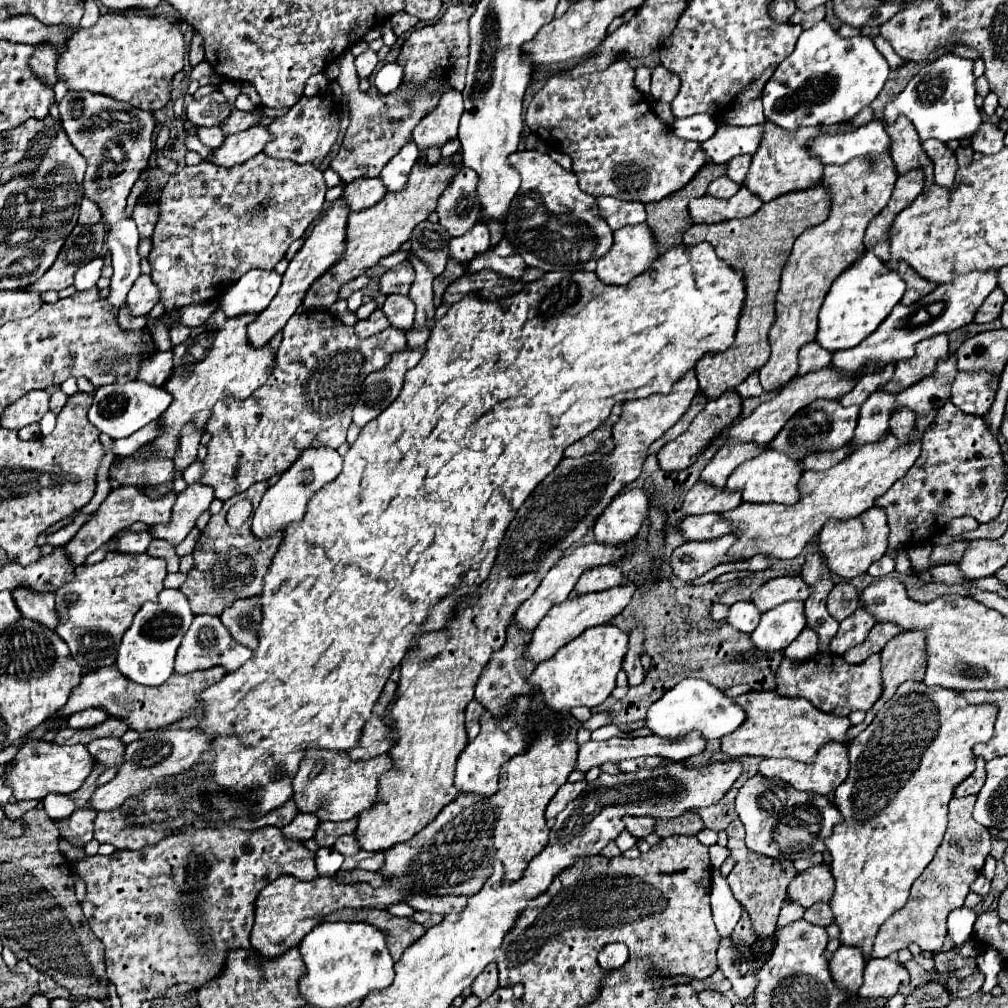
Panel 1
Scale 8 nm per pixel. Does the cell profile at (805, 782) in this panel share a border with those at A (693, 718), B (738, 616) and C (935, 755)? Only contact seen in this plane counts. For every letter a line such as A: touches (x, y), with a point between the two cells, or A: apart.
A: apart
B: apart
C: touches (847, 770)

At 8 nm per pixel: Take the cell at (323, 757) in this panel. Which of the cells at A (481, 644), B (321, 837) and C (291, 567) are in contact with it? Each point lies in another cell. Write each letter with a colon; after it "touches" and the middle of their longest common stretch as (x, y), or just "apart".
A: touches (377, 783)
B: touches (339, 820)
C: touches (304, 757)

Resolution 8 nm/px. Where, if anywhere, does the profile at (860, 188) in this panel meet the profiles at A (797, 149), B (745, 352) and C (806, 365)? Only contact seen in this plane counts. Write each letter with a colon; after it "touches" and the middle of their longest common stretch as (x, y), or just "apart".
A: touches (823, 173)
B: touches (784, 267)
C: touches (797, 355)

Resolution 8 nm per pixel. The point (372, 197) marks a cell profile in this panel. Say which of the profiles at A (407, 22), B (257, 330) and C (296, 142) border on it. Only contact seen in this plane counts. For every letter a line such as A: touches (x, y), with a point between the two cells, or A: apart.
A: apart
B: touches (344, 205)
C: apart

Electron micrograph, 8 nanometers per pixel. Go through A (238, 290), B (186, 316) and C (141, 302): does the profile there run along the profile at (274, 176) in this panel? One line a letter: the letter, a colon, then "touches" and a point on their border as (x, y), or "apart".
A: touches (242, 275)
B: touches (197, 302)
C: touches (156, 286)

